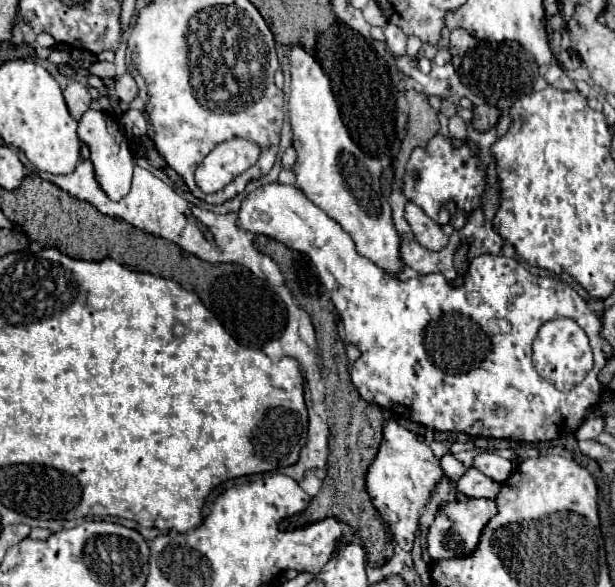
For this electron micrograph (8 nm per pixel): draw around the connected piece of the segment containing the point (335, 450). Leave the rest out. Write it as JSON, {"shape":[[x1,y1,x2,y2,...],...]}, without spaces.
{"shape":[[257,235,255,237,255,247,269,255,281,269,281,273,285,275,285,283,291,289,291,293,301,299,302,311,307,311,313,325,315,325,315,333,317,333,317,348,312,350,317,355,317,363,321,369,321,381,317,385,317,391,323,394,323,401,313,404,313,417,321,417,327,419,328,424,328,408,325,404,325,395,329,395,329,463,327,463,327,477,323,479,321,491,317,493,317,497,313,497,313,501,309,503,309,507,299,513,295,517,295,521,305,527,311,523,317,523,319,519,327,519,327,517,335,517,343,523,347,523,363,541,365,545,365,553,367,553,367,563,371,567,379,567,381,559,387,557,387,549,391,545,391,533,389,527,383,523,383,519,379,517,377,509,371,503,371,497,367,493,365,487,365,477,367,477,367,469,373,463,377,451,379,451,379,443,383,439,383,413,379,405,369,405,367,401,363,401,359,397,359,393,355,391,351,377,349,377,349,363,347,363,347,355,345,355,345,347,343,341,337,335,337,323,335,317,331,313,331,301,325,293,325,289,319,285,317,273,311,269,311,263,307,261,305,255,299,255,291,249,287,249,283,243,265,237,265,235]]}

